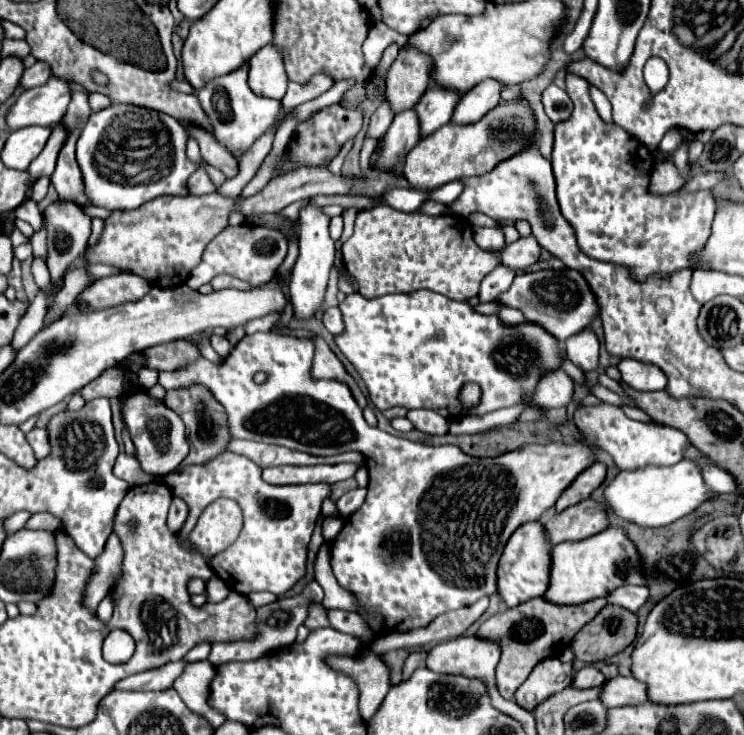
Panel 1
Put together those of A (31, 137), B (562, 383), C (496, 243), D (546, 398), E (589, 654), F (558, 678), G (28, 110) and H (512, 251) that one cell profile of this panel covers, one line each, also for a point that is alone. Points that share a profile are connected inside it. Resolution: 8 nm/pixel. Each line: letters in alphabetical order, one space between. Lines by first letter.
A
B D
C
E
F
G
H

